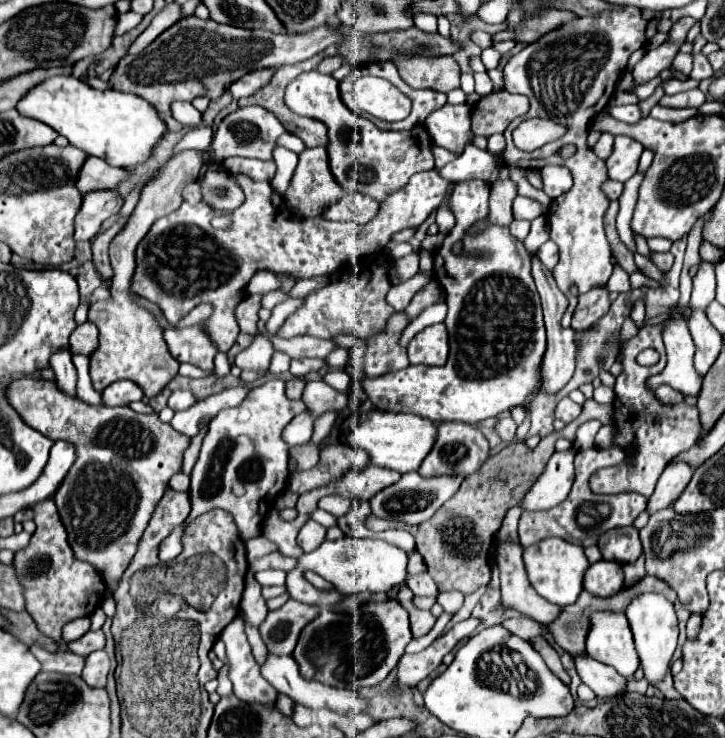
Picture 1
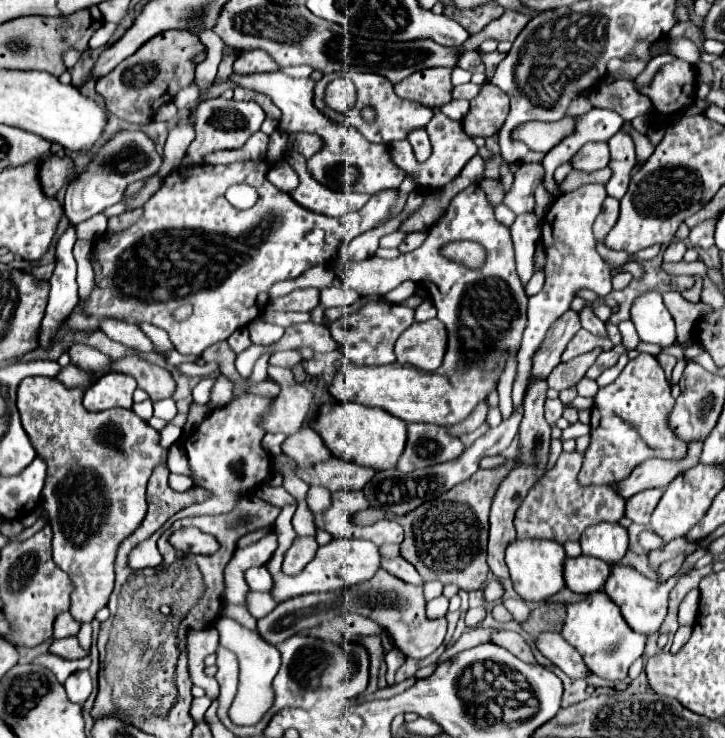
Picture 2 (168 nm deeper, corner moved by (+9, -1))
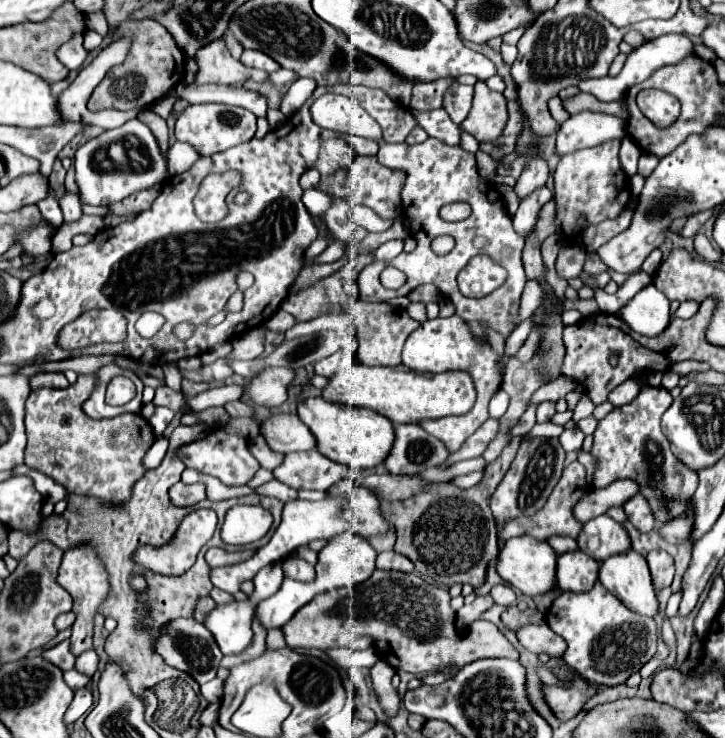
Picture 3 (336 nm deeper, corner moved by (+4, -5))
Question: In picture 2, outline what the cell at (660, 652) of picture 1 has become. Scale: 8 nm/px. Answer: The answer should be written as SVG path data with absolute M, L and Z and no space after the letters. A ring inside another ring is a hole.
M703 546L690 554L684 561L679 572L667 582L660 584L660 582L654 582L650 578L646 578L644 574L636 572L634 568L630 566L612 566L612 572L610 572L610 578L606 580L604 584L604 592L612 598L614 604L618 604L626 624L634 630L634 632L640 632L642 636L652 636L652 634L658 634L664 618L666 618L666 612L668 612L668 596L671 589L677 584L678 578L689 569L691 569L697 560L706 555L708 546Z

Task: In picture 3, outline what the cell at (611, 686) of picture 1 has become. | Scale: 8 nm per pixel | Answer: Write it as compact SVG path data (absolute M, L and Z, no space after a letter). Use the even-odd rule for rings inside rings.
M525 624L515 634L517 634L519 644L535 654L545 652L551 658L561 660L565 652L565 640L557 636L547 624Z

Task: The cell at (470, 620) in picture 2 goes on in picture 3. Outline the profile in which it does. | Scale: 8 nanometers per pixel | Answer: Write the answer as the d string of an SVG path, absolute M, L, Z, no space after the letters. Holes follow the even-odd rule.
M499 584L491 590L491 596L495 600L495 604L501 604L501 606L511 606L515 602L515 592L507 586L507 584Z

